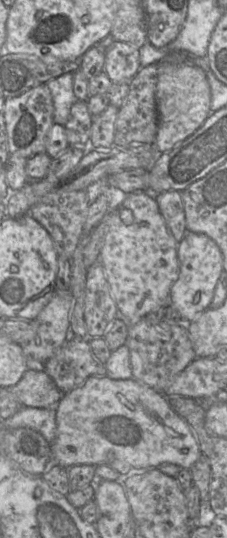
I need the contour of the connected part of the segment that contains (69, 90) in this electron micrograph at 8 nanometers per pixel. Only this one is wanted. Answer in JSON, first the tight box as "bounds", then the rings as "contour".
{"bounds":[46,72,77,126],"contour":[[[68,72],[46,83],[49,88],[53,106],[54,123],[64,126],[67,123],[72,105],[77,98],[73,92],[73,72]]]}

